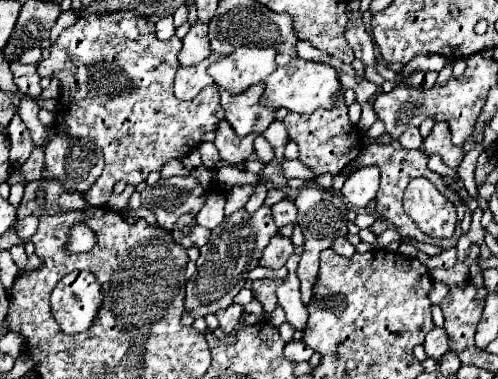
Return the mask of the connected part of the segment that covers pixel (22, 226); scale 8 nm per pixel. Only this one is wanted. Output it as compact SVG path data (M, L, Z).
M24 218L24 220L18 220L18 222L16 222L16 228L18 228L18 232L22 232L22 236L24 236L26 240L30 240L30 238L36 234L38 218Z

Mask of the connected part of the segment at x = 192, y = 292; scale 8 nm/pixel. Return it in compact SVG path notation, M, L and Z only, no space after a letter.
M262 204L254 214L238 210L232 216L224 218L224 222L212 230L210 242L200 248L200 256L196 260L198 270L186 284L186 310L194 318L200 318L228 308L232 304L232 298L244 288L248 272L258 266L262 248L266 248L270 238L276 234L278 228L272 218L272 208L266 204Z

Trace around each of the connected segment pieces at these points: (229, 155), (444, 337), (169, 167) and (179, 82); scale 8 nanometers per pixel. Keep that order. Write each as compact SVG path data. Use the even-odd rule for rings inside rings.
M220 120L218 128L216 128L214 146L218 148L220 158L224 162L242 164L254 152L254 144L252 144L254 138L256 138L256 134L250 134L250 136L244 136L244 138L236 136L236 132L230 128L230 124L226 120Z
M434 328L426 334L426 342L424 342L426 354L434 360L440 360L442 354L446 354L450 350L450 336L444 328Z
M180 158L170 160L170 164L166 164L166 168L160 170L160 174L162 174L162 178L168 178L168 176L190 176L190 172L184 168Z
M212 52L206 60L202 60L196 66L190 68L178 68L176 72L176 84L174 84L174 94L178 100L192 100L194 96L200 94L202 88L206 88L208 84L212 84L212 76L208 74L208 66L216 60L220 60L222 56L218 56L218 52Z

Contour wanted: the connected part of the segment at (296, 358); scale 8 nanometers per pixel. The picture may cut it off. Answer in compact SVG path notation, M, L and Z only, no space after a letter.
M288 342L284 348L284 354L292 362L306 362L314 354L314 350L310 346L306 346L304 342Z

